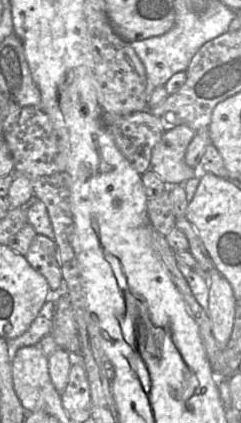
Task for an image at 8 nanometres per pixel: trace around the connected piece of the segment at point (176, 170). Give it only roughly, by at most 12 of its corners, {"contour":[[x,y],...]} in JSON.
{"contour":[[186,125],[163,133],[150,170],[167,187],[196,177],[185,162],[196,132]]}

